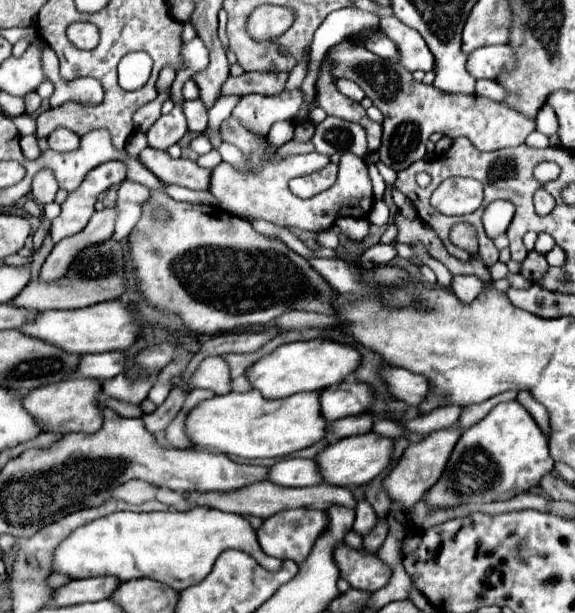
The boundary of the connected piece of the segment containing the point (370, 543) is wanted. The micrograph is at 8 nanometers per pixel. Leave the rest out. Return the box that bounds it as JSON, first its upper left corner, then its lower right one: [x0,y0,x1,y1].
[363,517,388,551]

